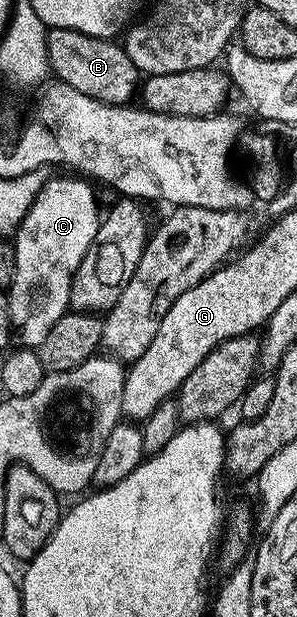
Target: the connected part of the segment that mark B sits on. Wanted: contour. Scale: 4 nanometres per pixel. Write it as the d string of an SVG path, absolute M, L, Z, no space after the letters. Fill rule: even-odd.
M54 27L49 30L46 51L51 74L59 82L78 89L78 93L86 93L86 97L103 103L121 105L131 104L135 95L137 98L142 75L119 42L90 37L74 29Z

